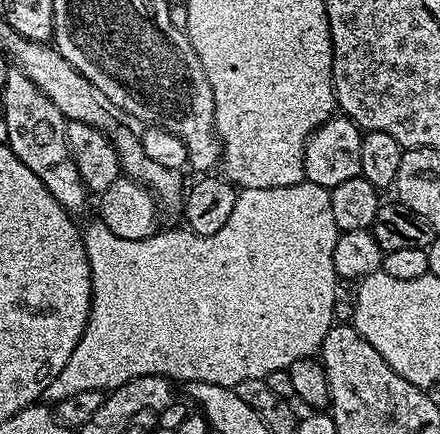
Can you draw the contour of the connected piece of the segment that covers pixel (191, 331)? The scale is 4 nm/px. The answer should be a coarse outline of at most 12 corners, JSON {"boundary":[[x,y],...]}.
{"boundary":[[240,189],[214,235],[83,226],[92,310],[43,400],[231,389],[316,357],[330,192]]}

